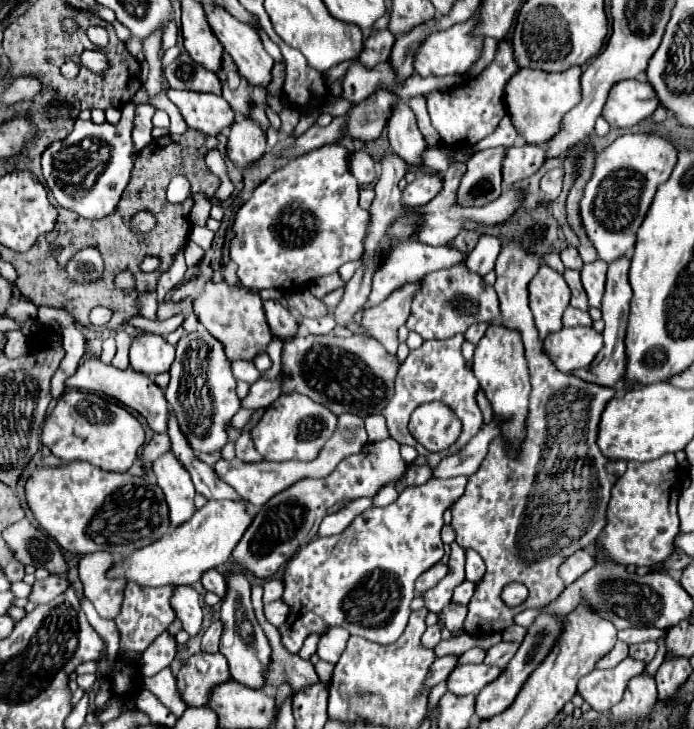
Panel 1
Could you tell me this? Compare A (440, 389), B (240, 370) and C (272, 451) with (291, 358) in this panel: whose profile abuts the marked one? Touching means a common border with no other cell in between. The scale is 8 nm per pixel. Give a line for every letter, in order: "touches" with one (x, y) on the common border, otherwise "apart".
A: touches (394, 389)
B: apart
C: touches (312, 400)

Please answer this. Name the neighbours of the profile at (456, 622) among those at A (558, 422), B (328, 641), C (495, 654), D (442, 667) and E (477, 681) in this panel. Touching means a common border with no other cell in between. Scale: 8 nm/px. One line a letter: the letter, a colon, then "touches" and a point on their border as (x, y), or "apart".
A: touches (465, 619)
B: apart
C: apart
D: apart
E: apart

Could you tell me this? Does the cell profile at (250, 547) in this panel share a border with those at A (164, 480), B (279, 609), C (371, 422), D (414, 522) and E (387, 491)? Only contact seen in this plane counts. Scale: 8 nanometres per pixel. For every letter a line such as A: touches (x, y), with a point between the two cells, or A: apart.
A: apart
B: apart
C: touches (378, 441)
D: touches (293, 557)
E: touches (382, 486)

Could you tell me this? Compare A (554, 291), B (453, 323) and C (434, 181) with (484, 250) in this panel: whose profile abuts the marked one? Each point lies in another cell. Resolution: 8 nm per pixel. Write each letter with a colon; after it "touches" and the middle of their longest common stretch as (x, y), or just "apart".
A: apart
B: touches (470, 270)
C: apart

